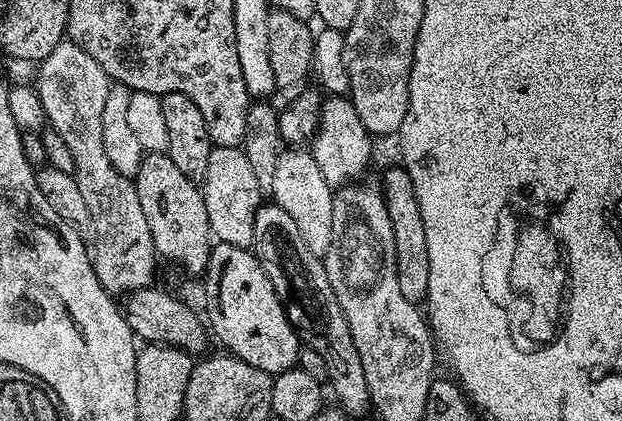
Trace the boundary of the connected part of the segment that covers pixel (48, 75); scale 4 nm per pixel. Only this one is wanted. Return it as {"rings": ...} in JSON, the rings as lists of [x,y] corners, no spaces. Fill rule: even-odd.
{"rings":[[[64,39],[44,61],[38,62],[39,78],[33,81],[39,92],[41,107],[45,107],[50,128],[57,131],[73,155],[74,179],[77,188],[85,199],[85,207],[91,220],[89,229],[95,232],[95,249],[90,250],[91,266],[95,268],[101,287],[105,287],[112,295],[126,295],[135,289],[146,289],[155,277],[155,261],[157,254],[153,235],[149,231],[149,223],[145,220],[145,211],[141,211],[141,202],[137,200],[135,182],[130,177],[122,177],[113,171],[113,163],[109,163],[109,155],[105,155],[105,143],[101,143],[101,111],[105,107],[105,95],[109,95],[109,87],[113,84],[111,78],[101,71],[101,63],[93,59],[81,47],[77,47],[70,39]]]}

